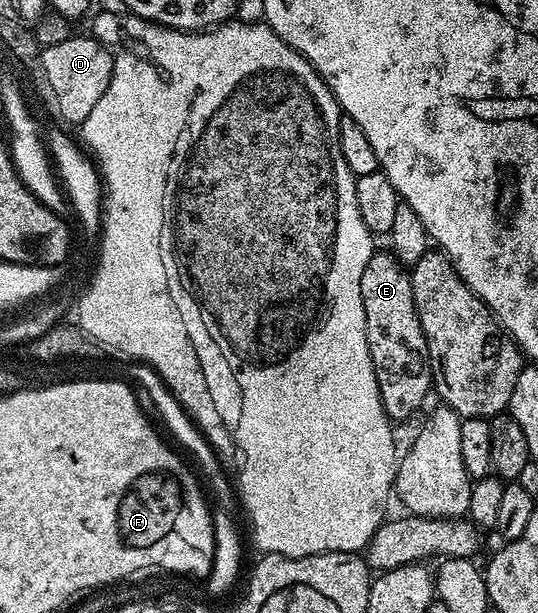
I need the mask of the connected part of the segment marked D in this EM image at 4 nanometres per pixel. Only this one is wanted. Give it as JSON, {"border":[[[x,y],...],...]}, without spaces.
{"border":[[[73,36],[62,40],[62,44],[43,47],[39,51],[39,69],[56,97],[61,116],[68,122],[82,124],[110,84],[112,51],[99,38]]]}

